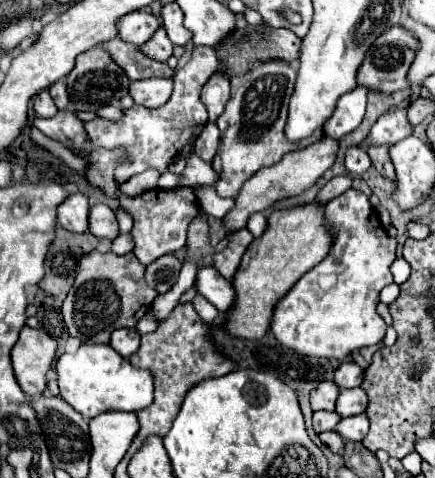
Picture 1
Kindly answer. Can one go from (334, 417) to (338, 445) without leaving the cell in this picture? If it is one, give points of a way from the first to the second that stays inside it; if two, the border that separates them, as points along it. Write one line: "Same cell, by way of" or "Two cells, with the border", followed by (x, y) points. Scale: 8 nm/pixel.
Two cells, with the border (319, 435), (322, 432), (335, 430)

